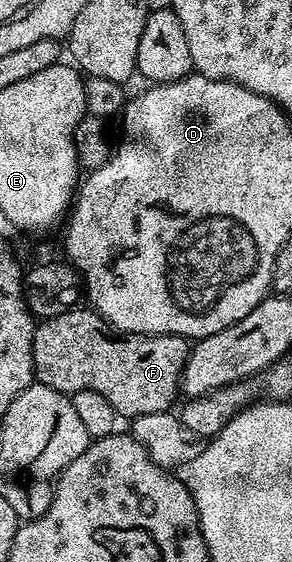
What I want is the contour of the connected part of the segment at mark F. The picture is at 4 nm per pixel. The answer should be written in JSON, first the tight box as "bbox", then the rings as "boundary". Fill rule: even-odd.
{"bbox":[33,306,189,417],"boundary":[[[76,306],[42,321],[33,338],[35,380],[58,392],[97,390],[120,417],[168,411],[181,392],[189,344],[182,336],[117,332],[98,312]]]}

